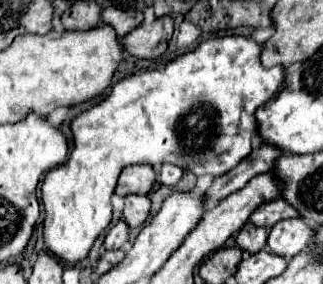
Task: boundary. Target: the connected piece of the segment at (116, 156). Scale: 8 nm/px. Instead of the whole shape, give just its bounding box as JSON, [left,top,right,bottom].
[41,35,285,265]

